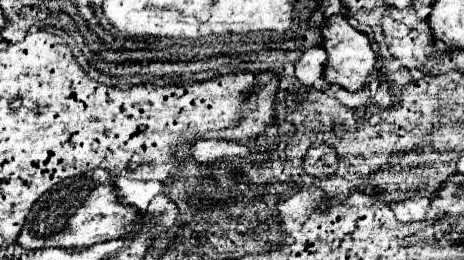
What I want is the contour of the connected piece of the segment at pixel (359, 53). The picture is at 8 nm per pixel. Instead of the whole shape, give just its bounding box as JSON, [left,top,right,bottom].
[320,16,378,92]

